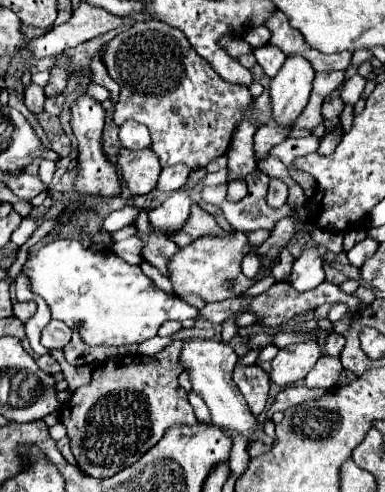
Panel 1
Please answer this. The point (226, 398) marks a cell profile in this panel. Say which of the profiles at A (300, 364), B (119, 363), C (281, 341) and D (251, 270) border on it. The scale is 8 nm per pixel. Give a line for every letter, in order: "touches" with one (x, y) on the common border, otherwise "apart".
A: apart
B: touches (179, 356)
C: apart
D: apart

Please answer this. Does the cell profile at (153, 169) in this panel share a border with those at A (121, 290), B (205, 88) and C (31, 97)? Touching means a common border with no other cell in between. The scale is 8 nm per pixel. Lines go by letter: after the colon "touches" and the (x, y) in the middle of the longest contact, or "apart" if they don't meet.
A: apart
B: touches (157, 156)
C: apart

